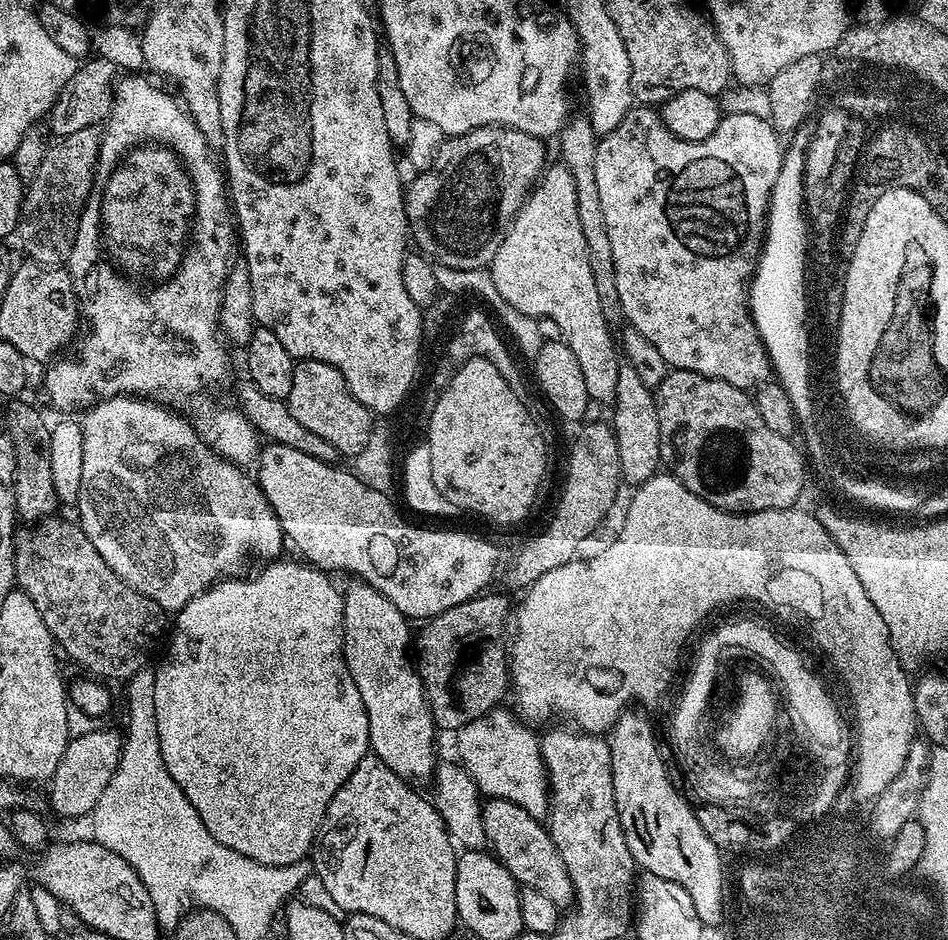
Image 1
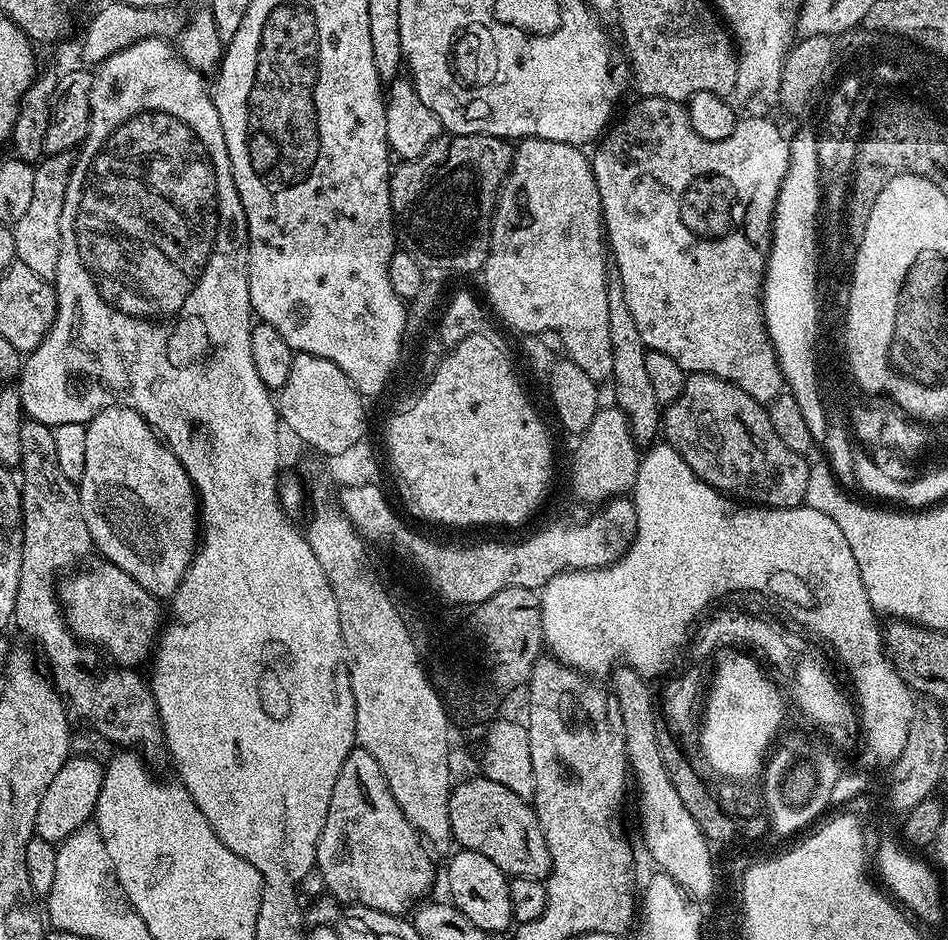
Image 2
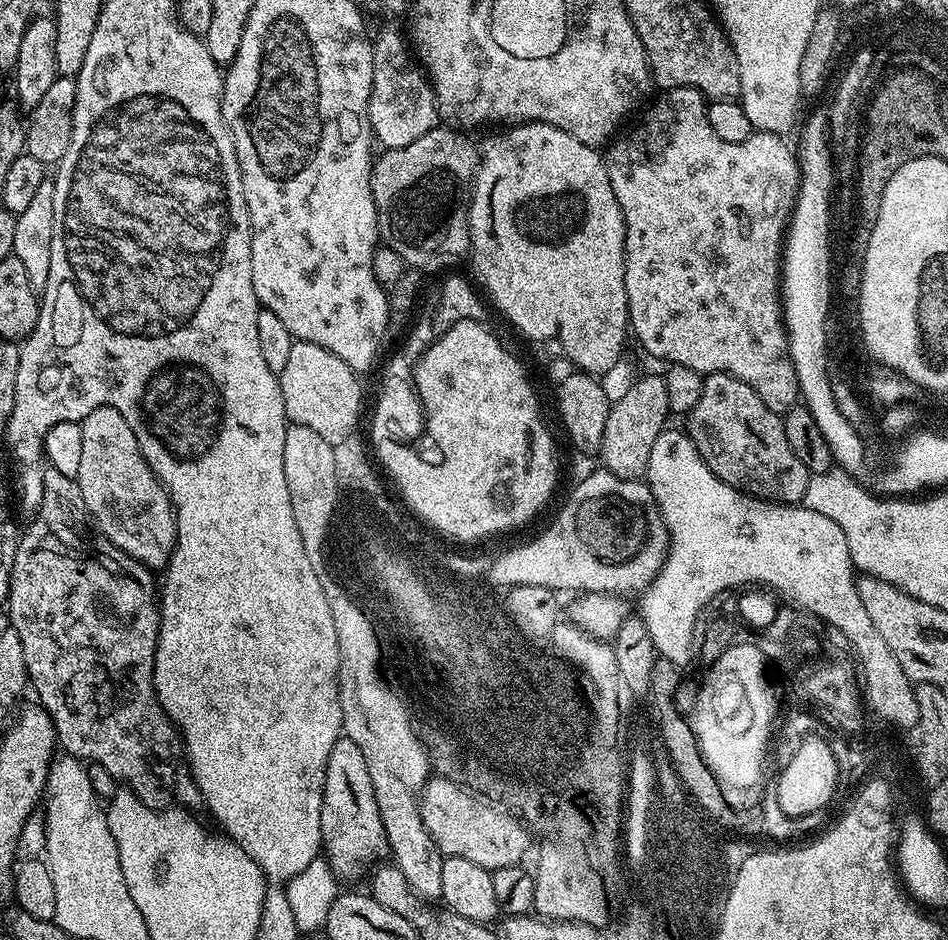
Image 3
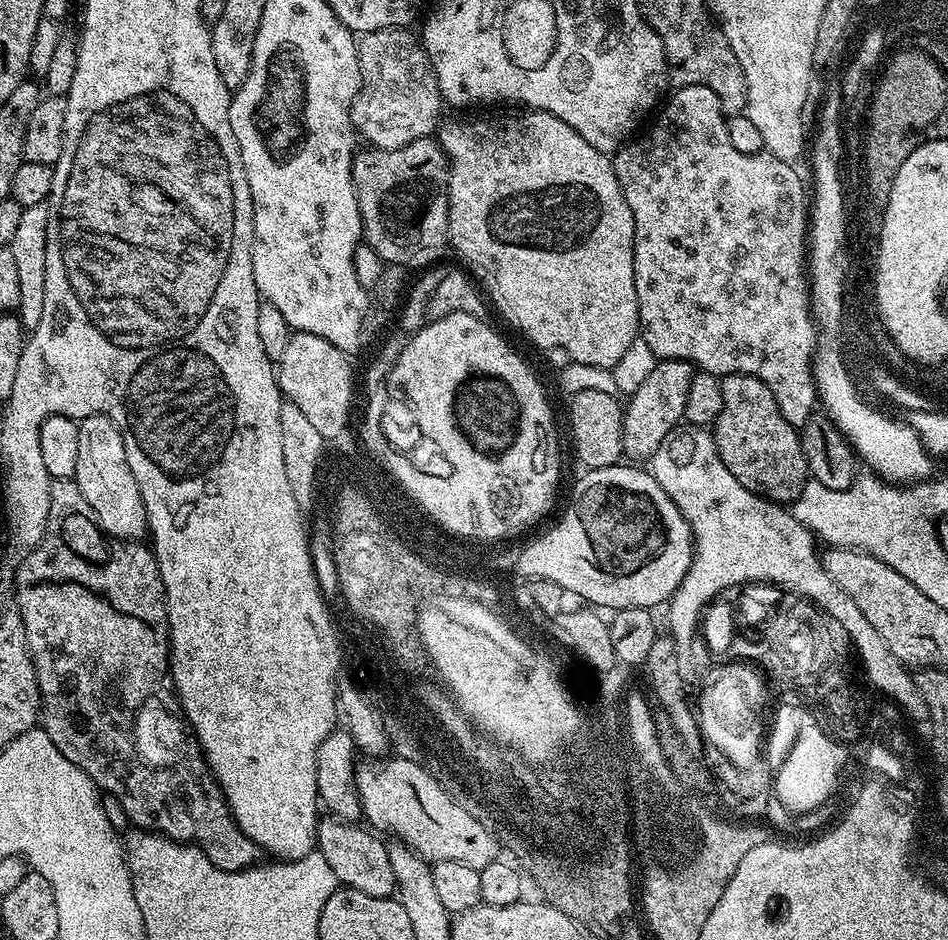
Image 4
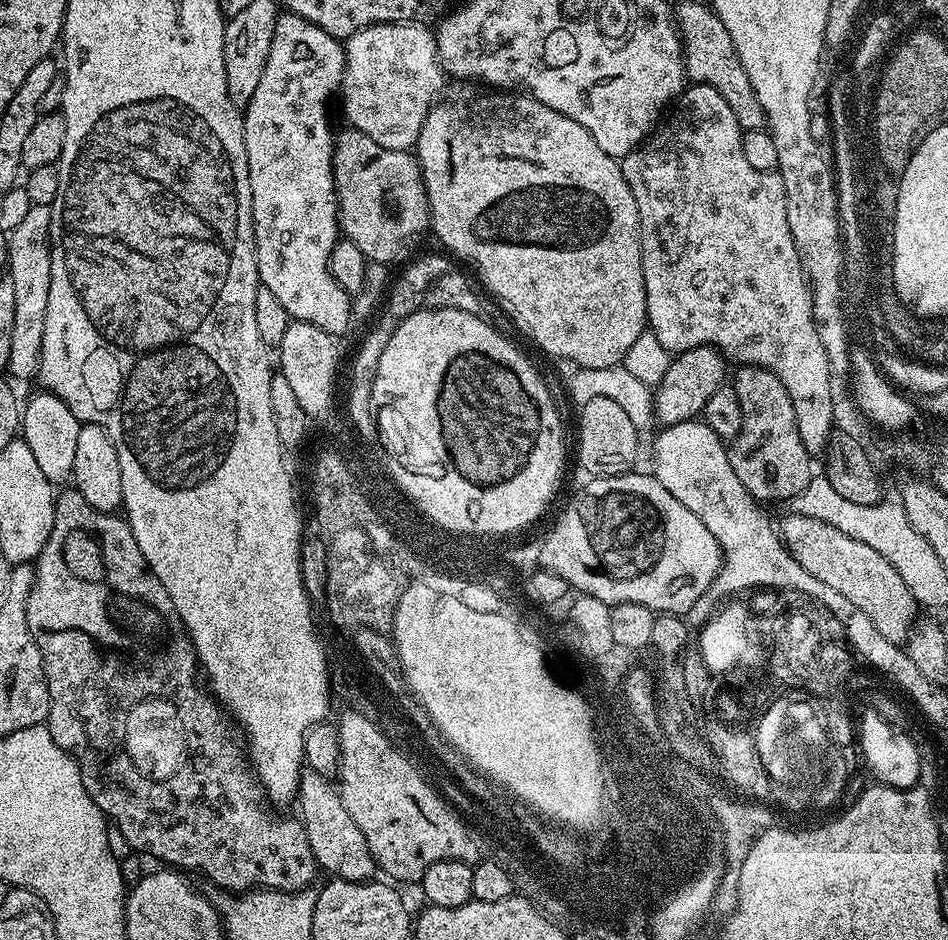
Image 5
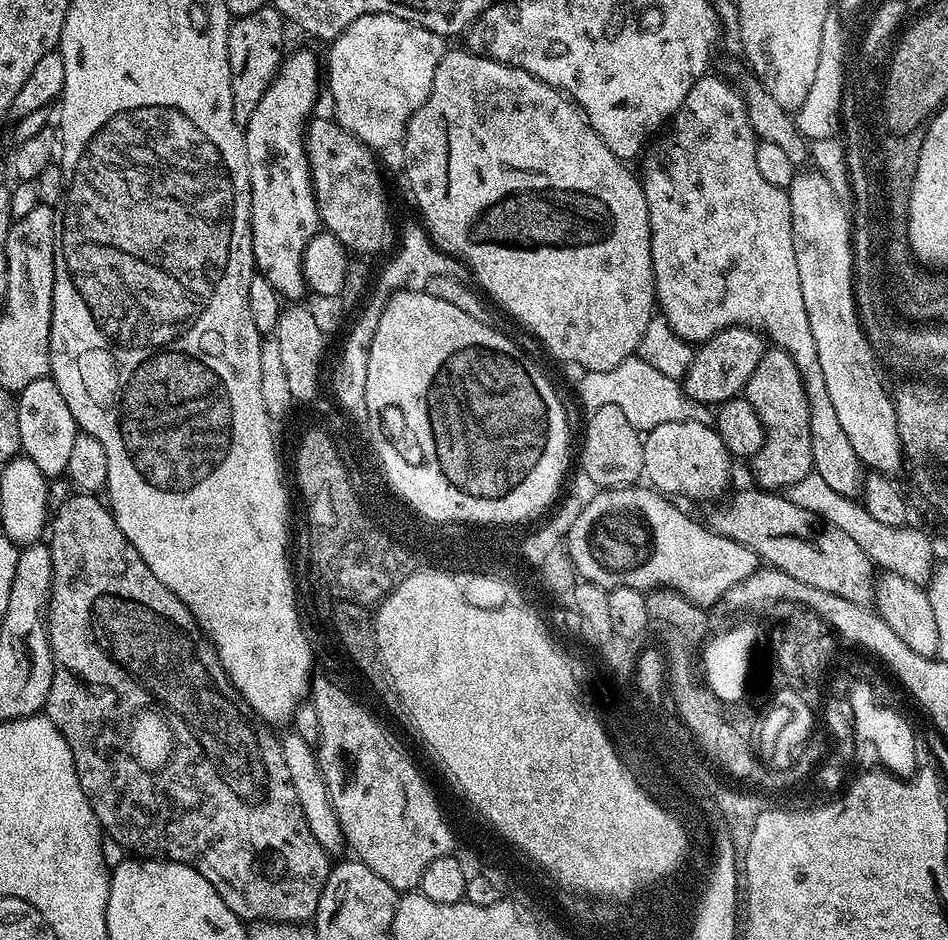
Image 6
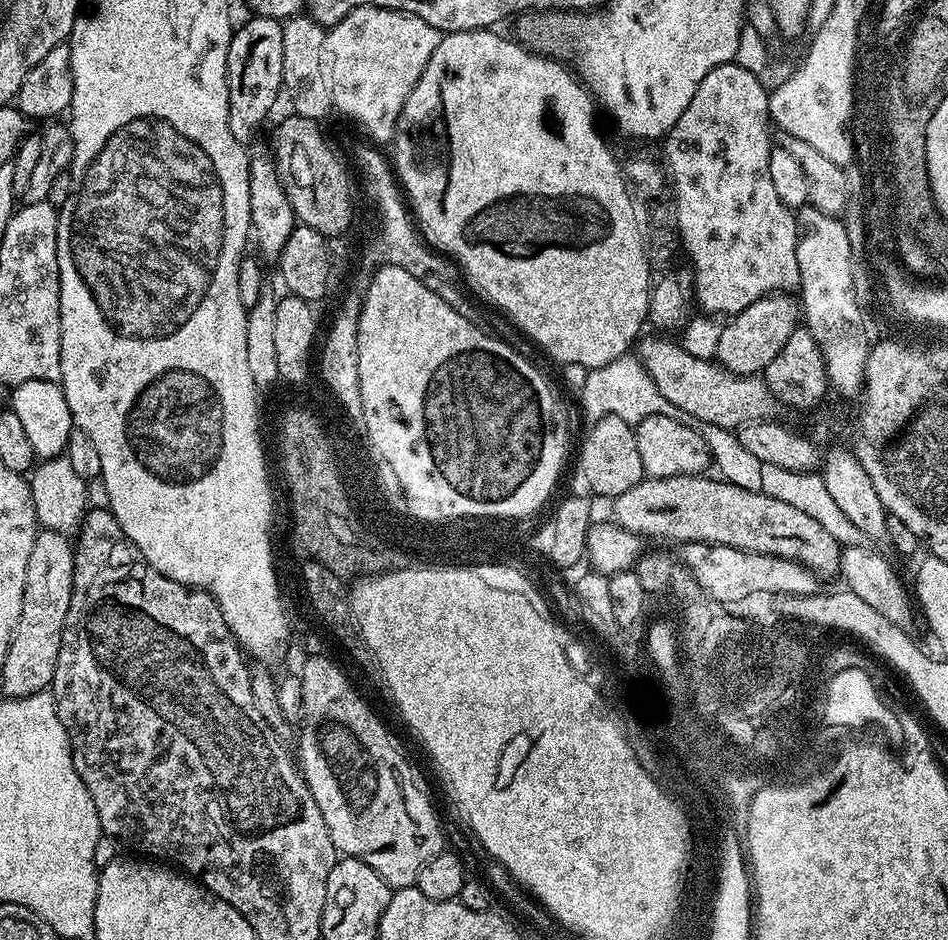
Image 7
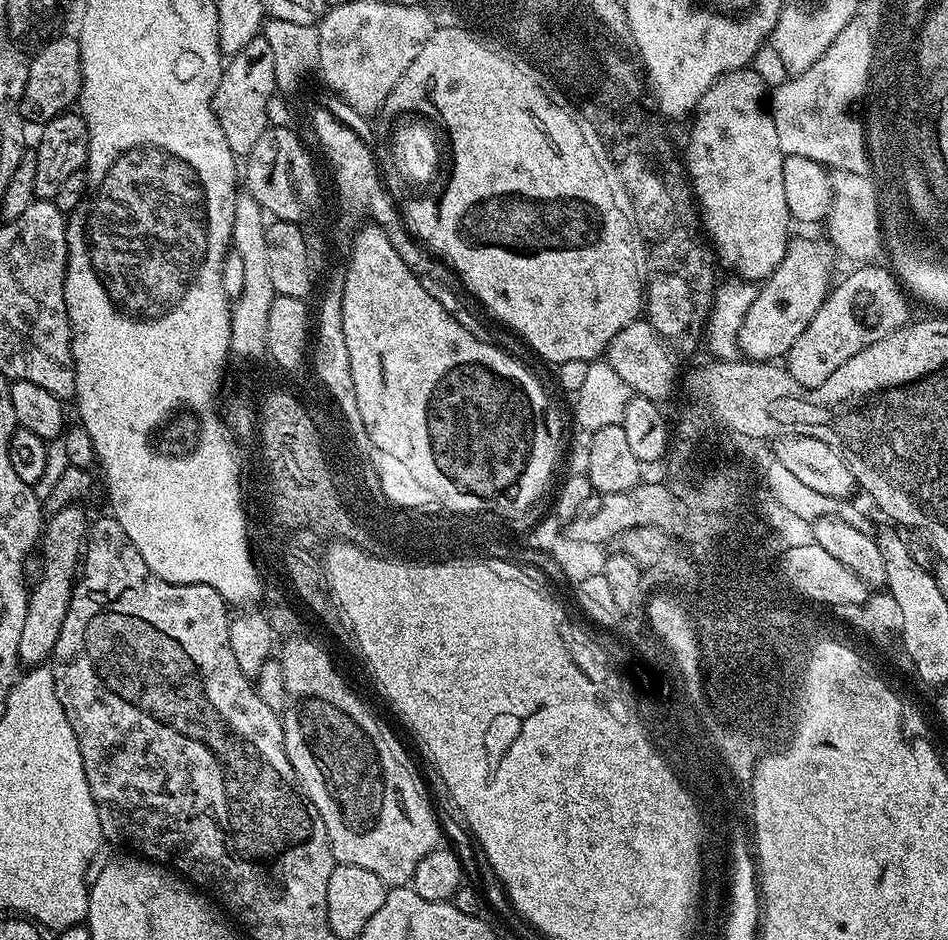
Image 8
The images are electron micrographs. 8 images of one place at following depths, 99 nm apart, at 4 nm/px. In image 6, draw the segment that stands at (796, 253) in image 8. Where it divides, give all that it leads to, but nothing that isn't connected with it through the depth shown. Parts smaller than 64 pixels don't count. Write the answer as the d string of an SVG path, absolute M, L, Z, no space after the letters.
M727 328L714 334L695 349L682 379L685 394L697 403L709 406L719 406L733 396L741 395L764 351L765 337L754 328Z

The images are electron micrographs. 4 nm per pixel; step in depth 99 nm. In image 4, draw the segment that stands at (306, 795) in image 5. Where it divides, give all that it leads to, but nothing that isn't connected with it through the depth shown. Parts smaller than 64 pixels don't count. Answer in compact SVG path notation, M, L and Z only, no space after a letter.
M332 814L325 817L316 826L316 848L322 858L326 858L330 870L334 870L337 881L343 887L370 894L374 898L391 897L396 891L396 879L394 870L390 870L388 844L380 841L375 831L367 827L359 828L359 823L339 819Z

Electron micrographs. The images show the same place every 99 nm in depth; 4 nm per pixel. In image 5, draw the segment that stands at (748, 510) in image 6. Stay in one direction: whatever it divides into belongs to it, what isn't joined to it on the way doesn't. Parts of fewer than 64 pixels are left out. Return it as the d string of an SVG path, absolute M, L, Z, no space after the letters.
M797 512L788 514L781 523L779 521L778 531L780 539L802 570L814 574L818 582L854 602L854 606L858 606L858 610L862 610L862 614L866 614L866 618L870 618L870 622L874 622L875 628L890 642L903 645L907 641L910 625L917 619L918 605L906 582L902 582L898 570L894 570L894 566L890 566L878 550L866 546L866 542L850 538L850 534L842 534L842 530L834 530L834 526L826 522L806 518Z

